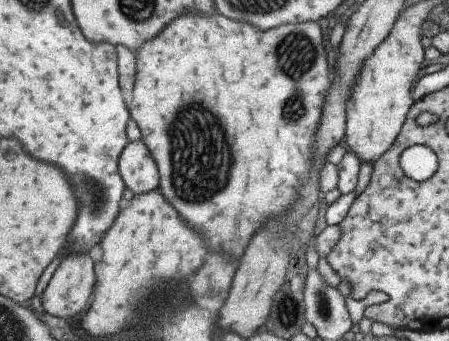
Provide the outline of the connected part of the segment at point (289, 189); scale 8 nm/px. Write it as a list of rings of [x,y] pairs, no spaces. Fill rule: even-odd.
[[[189,14],[189,16],[181,16],[173,20],[163,32],[159,33],[159,36],[144,42],[141,48],[133,52],[136,63],[128,113],[139,129],[139,140],[147,147],[151,158],[155,161],[158,170],[157,190],[185,224],[201,232],[211,252],[221,250],[229,258],[239,260],[245,246],[253,238],[253,234],[261,229],[261,222],[265,223],[269,221],[269,218],[281,219],[294,204],[296,189],[302,186],[300,181],[308,178],[312,160],[312,143],[331,82],[331,73],[327,71],[329,70],[327,56],[321,40],[323,38],[321,38],[319,26],[313,22],[295,24],[295,26],[291,24],[279,26],[269,30],[269,34],[261,34],[249,24],[231,22],[219,14],[215,14],[213,18]]]

